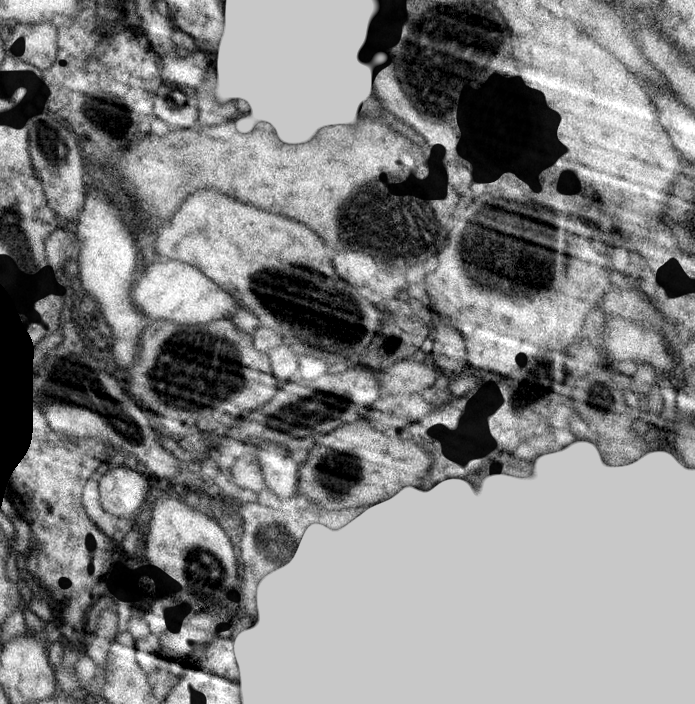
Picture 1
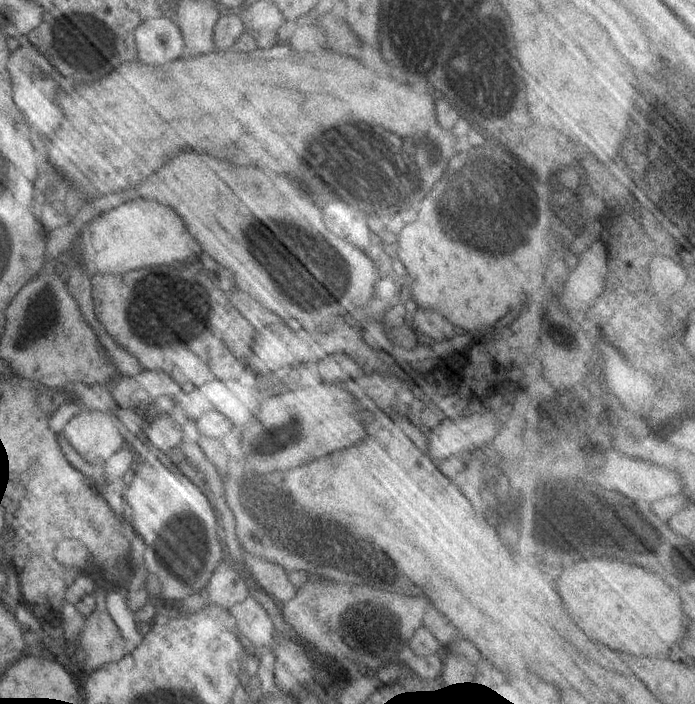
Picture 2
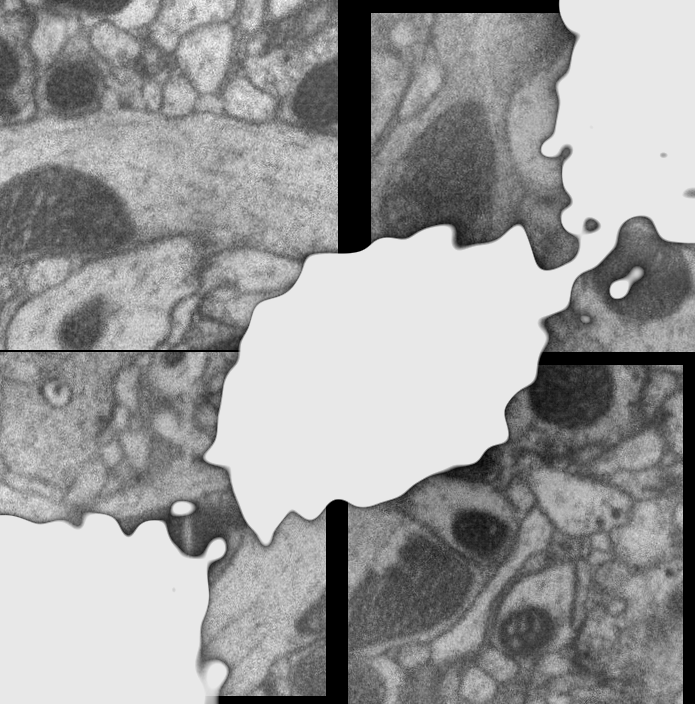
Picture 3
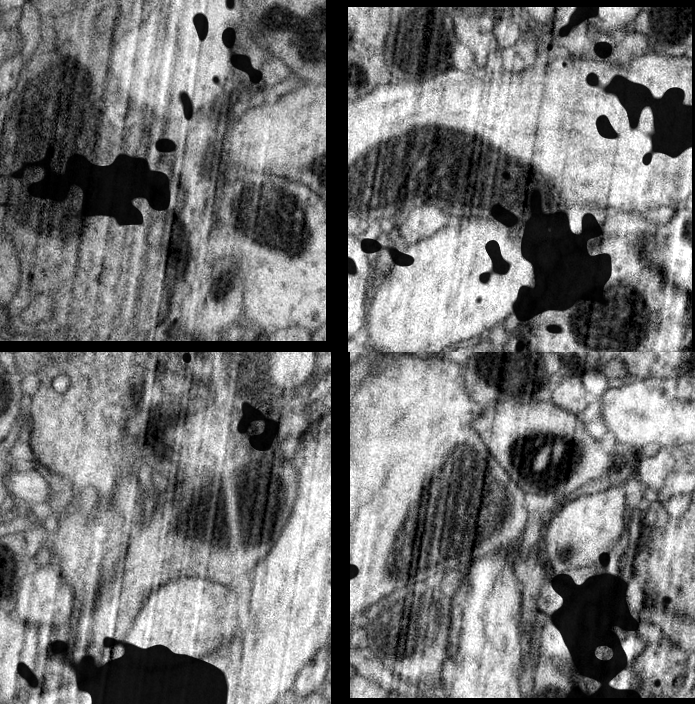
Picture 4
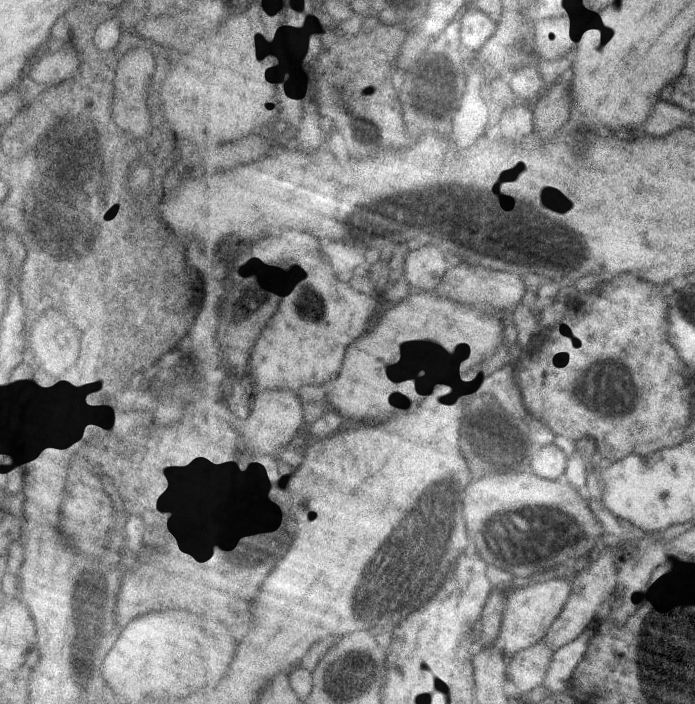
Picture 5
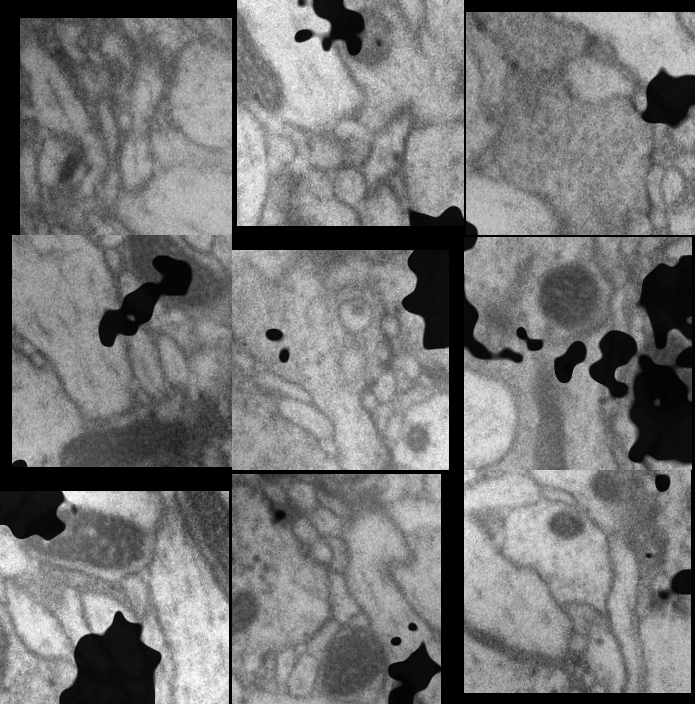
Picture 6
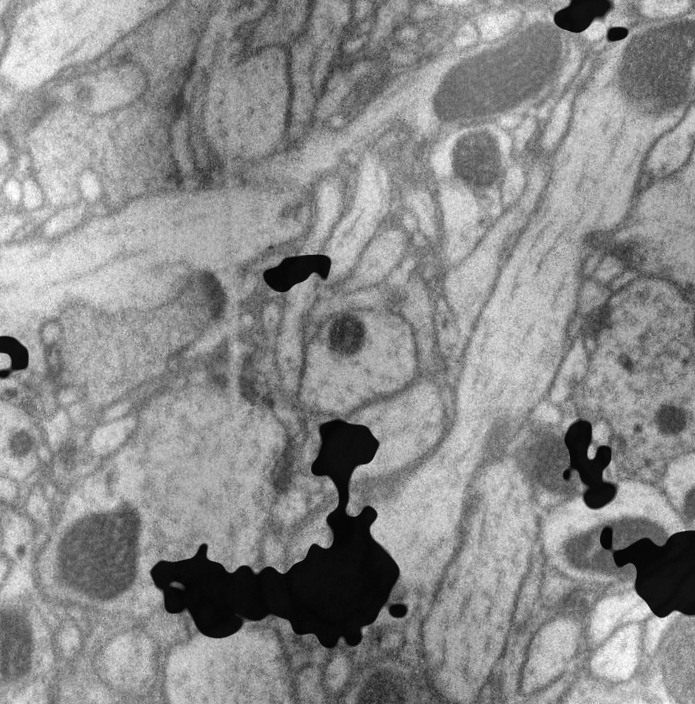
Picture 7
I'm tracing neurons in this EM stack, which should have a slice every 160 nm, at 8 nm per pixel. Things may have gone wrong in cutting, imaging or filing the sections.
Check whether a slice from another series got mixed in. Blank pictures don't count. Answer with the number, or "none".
none

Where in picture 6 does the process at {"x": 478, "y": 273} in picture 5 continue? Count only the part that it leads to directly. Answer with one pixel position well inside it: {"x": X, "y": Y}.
{"x": 504, "y": 491}

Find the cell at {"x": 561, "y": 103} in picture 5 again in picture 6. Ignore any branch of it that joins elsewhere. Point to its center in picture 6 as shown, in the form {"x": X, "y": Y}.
{"x": 146, "y": 371}

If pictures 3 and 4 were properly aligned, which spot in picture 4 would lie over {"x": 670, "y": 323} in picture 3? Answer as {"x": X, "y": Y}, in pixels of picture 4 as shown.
{"x": 292, "y": 258}

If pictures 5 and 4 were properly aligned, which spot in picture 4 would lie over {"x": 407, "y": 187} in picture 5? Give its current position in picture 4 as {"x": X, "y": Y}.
{"x": 406, "y": 142}

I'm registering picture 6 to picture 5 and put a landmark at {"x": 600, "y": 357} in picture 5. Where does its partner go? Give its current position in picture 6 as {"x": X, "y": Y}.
{"x": 261, "y": 574}

